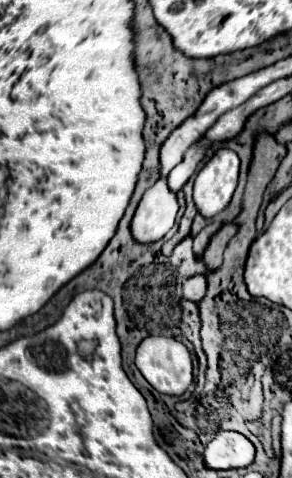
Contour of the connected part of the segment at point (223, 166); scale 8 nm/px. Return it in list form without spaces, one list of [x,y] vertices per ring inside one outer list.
[[[219,149],[195,177],[193,201],[197,213],[211,219],[227,209],[237,189],[239,157],[231,149]]]

